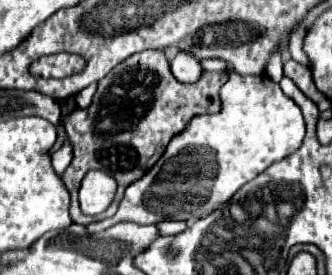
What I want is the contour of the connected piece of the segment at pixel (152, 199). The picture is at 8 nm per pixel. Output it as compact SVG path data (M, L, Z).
M228 71L228 81L220 87L220 101L220 113L194 117L182 133L172 137L160 161L144 177L128 185L116 215L90 223L88 231L98 233L122 221L150 225L166 219L190 221L206 217L244 183L302 145L306 133L302 111L270 77Z

